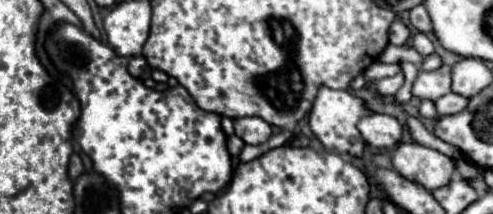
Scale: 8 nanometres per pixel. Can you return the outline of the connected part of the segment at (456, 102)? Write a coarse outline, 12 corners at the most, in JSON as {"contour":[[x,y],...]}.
{"contour":[[447,93],[435,101],[439,117],[467,107],[467,97]]}

